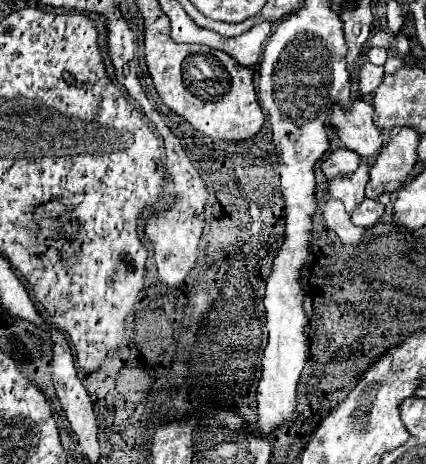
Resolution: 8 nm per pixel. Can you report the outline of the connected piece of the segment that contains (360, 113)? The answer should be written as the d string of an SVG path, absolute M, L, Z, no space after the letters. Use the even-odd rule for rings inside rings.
M360 99L354 101L350 113L336 105L332 127L338 131L344 147L356 151L364 159L376 157L384 145L384 133L372 121L372 105Z

